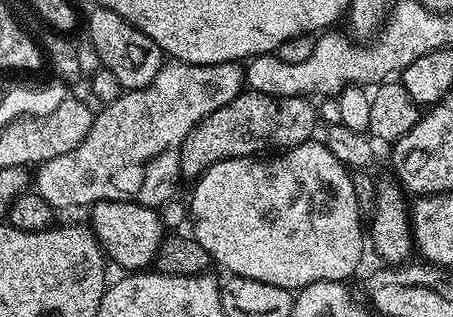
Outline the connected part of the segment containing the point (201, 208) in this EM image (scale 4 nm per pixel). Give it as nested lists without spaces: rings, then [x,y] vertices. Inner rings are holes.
[[[323,141],[300,143],[282,150],[280,153],[270,154],[268,157],[244,155],[234,159],[224,159],[208,167],[203,174],[198,175],[192,187],[193,196],[189,199],[189,215],[193,218],[192,238],[197,239],[199,245],[203,245],[203,249],[207,249],[210,260],[216,266],[218,263],[223,270],[229,271],[225,273],[230,276],[238,275],[239,277],[247,277],[251,281],[265,281],[271,285],[279,285],[280,288],[298,291],[319,281],[335,281],[336,283],[349,281],[349,278],[356,273],[361,258],[365,255],[365,247],[367,251],[367,235],[364,230],[361,232],[363,214],[357,207],[355,190],[352,189],[350,168],[343,166],[339,157],[335,157],[335,153],[331,153],[331,149],[327,149],[327,145]]]

